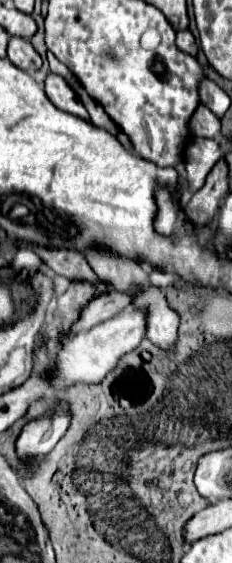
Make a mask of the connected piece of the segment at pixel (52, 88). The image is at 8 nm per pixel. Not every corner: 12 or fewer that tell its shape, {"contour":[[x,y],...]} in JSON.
{"contour":[[46,76],[46,94],[56,108],[90,120],[84,104],[62,76]]}

